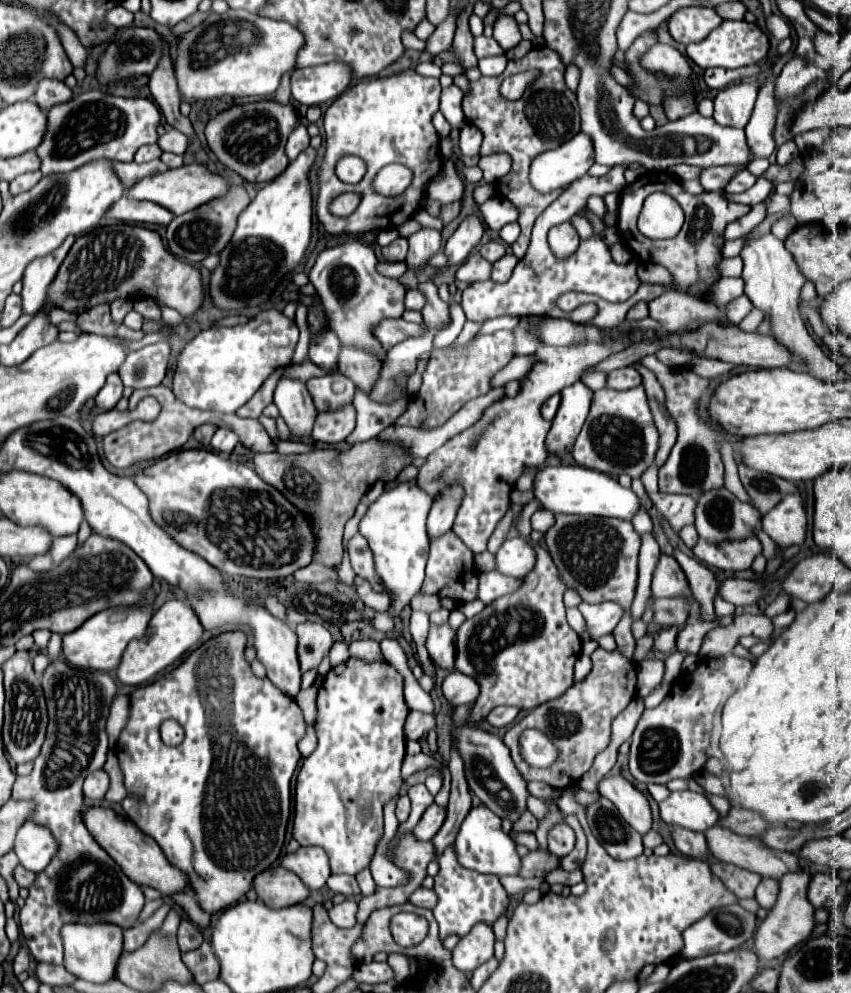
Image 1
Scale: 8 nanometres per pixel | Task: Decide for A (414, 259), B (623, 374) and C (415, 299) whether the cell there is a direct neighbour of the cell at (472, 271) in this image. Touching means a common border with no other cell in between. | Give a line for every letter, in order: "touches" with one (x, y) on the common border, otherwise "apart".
A: apart
B: apart
C: apart

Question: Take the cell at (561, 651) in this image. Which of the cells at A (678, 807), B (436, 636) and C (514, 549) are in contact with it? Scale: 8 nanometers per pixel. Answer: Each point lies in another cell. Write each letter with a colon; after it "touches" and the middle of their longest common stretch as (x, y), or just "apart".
A: apart
B: touches (455, 649)
C: touches (532, 550)

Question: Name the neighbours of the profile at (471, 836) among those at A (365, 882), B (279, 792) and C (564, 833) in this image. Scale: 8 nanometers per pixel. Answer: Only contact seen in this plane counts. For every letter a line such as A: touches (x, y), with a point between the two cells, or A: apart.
A: apart
B: apart
C: apart

